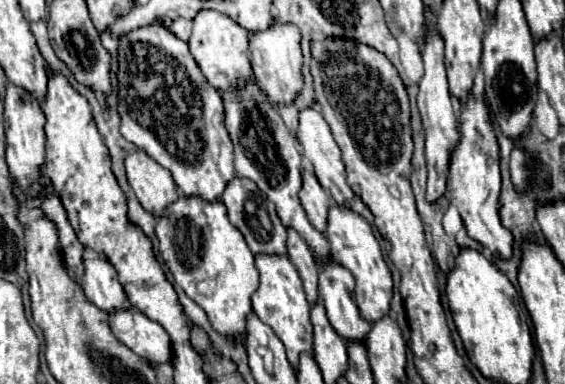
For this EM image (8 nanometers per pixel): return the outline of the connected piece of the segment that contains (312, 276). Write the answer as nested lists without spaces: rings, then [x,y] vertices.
[[[289,229],[287,233],[289,233],[289,239],[287,239],[289,259],[291,259],[291,263],[295,263],[299,275],[303,279],[303,287],[305,287],[309,305],[315,305],[317,297],[319,297],[319,291],[317,291],[319,269],[317,269],[315,257],[313,257],[313,251],[303,243],[303,239],[293,229]]]

